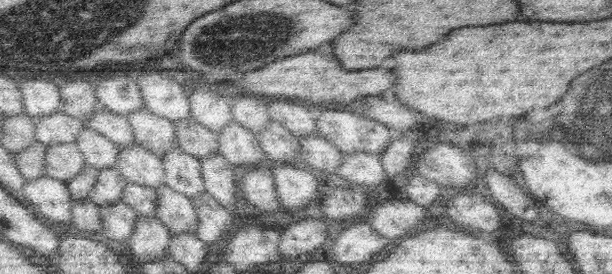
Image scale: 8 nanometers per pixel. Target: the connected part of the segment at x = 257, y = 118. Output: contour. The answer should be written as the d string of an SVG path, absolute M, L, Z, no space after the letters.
M236 95L229 98L232 120L241 123L257 136L271 120L263 97Z

